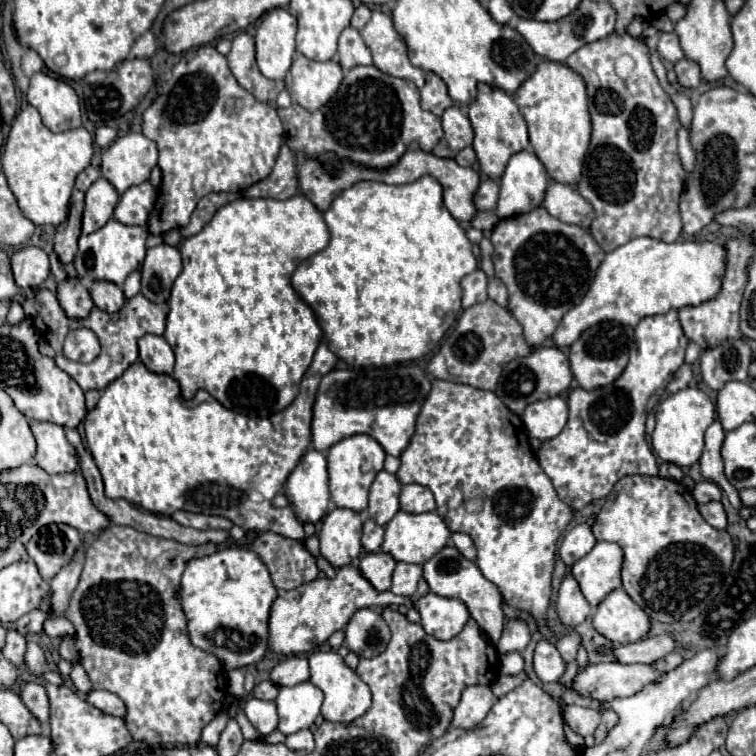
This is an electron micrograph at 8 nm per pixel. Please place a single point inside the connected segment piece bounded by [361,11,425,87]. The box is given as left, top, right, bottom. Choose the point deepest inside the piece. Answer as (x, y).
(389, 51)

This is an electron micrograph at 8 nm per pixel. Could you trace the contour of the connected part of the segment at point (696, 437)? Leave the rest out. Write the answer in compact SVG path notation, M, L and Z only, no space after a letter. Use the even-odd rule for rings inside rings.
M681 389L669 397L665 397L657 407L655 407L655 431L651 435L651 445L655 449L655 453L673 465L679 467L691 467L699 461L701 451L705 447L705 429L709 427L709 423L715 421L715 405L709 399L709 395L705 395L701 389Z

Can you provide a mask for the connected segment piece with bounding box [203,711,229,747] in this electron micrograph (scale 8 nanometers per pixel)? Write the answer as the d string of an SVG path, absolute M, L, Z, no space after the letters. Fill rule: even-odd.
M221 711L221 713L203 729L203 741L205 741L207 745L215 747L217 741L219 741L219 735L221 735L221 731L223 731L223 727L227 725L227 721L229 721L229 715L227 715L225 711Z

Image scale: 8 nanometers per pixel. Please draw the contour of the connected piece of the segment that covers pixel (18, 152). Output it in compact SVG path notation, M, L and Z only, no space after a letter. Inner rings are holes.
M27 105L17 113L11 125L3 151L3 173L23 215L35 225L57 227L67 217L75 177L91 163L91 157L93 135L85 127L51 133L45 125L41 125L39 111Z

